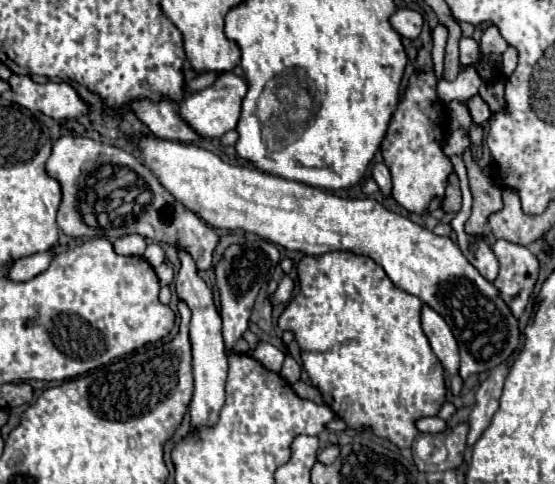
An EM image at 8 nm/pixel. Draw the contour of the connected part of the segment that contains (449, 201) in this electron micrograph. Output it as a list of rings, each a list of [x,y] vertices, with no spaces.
[[[452,173],[448,177],[448,187],[446,187],[446,195],[444,195],[444,211],[446,213],[458,213],[462,207],[462,193],[460,193],[460,183],[456,173]]]

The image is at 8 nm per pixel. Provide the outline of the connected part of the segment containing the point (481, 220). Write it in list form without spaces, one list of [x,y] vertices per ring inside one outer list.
[[[470,147],[464,149],[464,163],[468,169],[468,179],[470,179],[470,189],[474,197],[472,205],[472,215],[466,221],[466,233],[468,235],[482,235],[484,227],[488,223],[488,217],[496,211],[502,209],[502,191],[494,187],[490,177],[482,173],[482,169],[474,163]]]

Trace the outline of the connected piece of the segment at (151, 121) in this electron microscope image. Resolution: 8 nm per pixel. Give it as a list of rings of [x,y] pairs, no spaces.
[[[136,101],[132,103],[134,113],[138,115],[140,121],[144,121],[152,133],[164,137],[164,139],[176,139],[176,141],[186,141],[194,143],[200,139],[200,135],[180,117],[176,105],[172,101]]]

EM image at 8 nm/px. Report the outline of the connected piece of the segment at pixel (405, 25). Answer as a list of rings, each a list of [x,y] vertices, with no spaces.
[[[398,9],[392,17],[390,17],[390,23],[392,27],[402,35],[402,37],[408,37],[408,39],[416,39],[422,31],[422,25],[424,25],[424,19],[418,11],[414,9]]]

